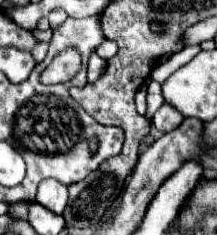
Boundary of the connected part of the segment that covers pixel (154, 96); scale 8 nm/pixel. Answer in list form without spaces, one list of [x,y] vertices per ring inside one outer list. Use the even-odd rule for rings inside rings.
[[[150,83],[148,85],[148,95],[146,95],[146,119],[152,119],[152,115],[164,105],[164,99],[162,99],[162,91],[160,91],[160,85],[158,83]]]

